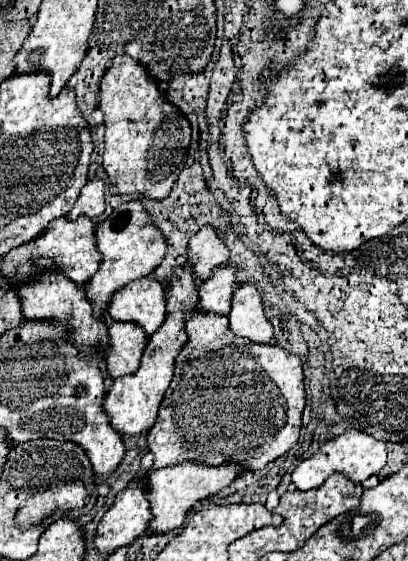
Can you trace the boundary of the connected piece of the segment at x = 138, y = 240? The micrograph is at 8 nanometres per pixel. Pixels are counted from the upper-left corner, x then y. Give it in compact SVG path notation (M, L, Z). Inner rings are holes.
M130 200L114 208L114 212L96 228L96 238L98 238L98 248L104 254L104 262L100 264L100 270L92 276L92 280L86 284L88 300L94 304L94 314L100 316L112 294L122 288L124 284L138 280L142 276L148 276L154 272L162 258L166 256L166 236L158 226L154 226L154 218L146 212L140 200Z

